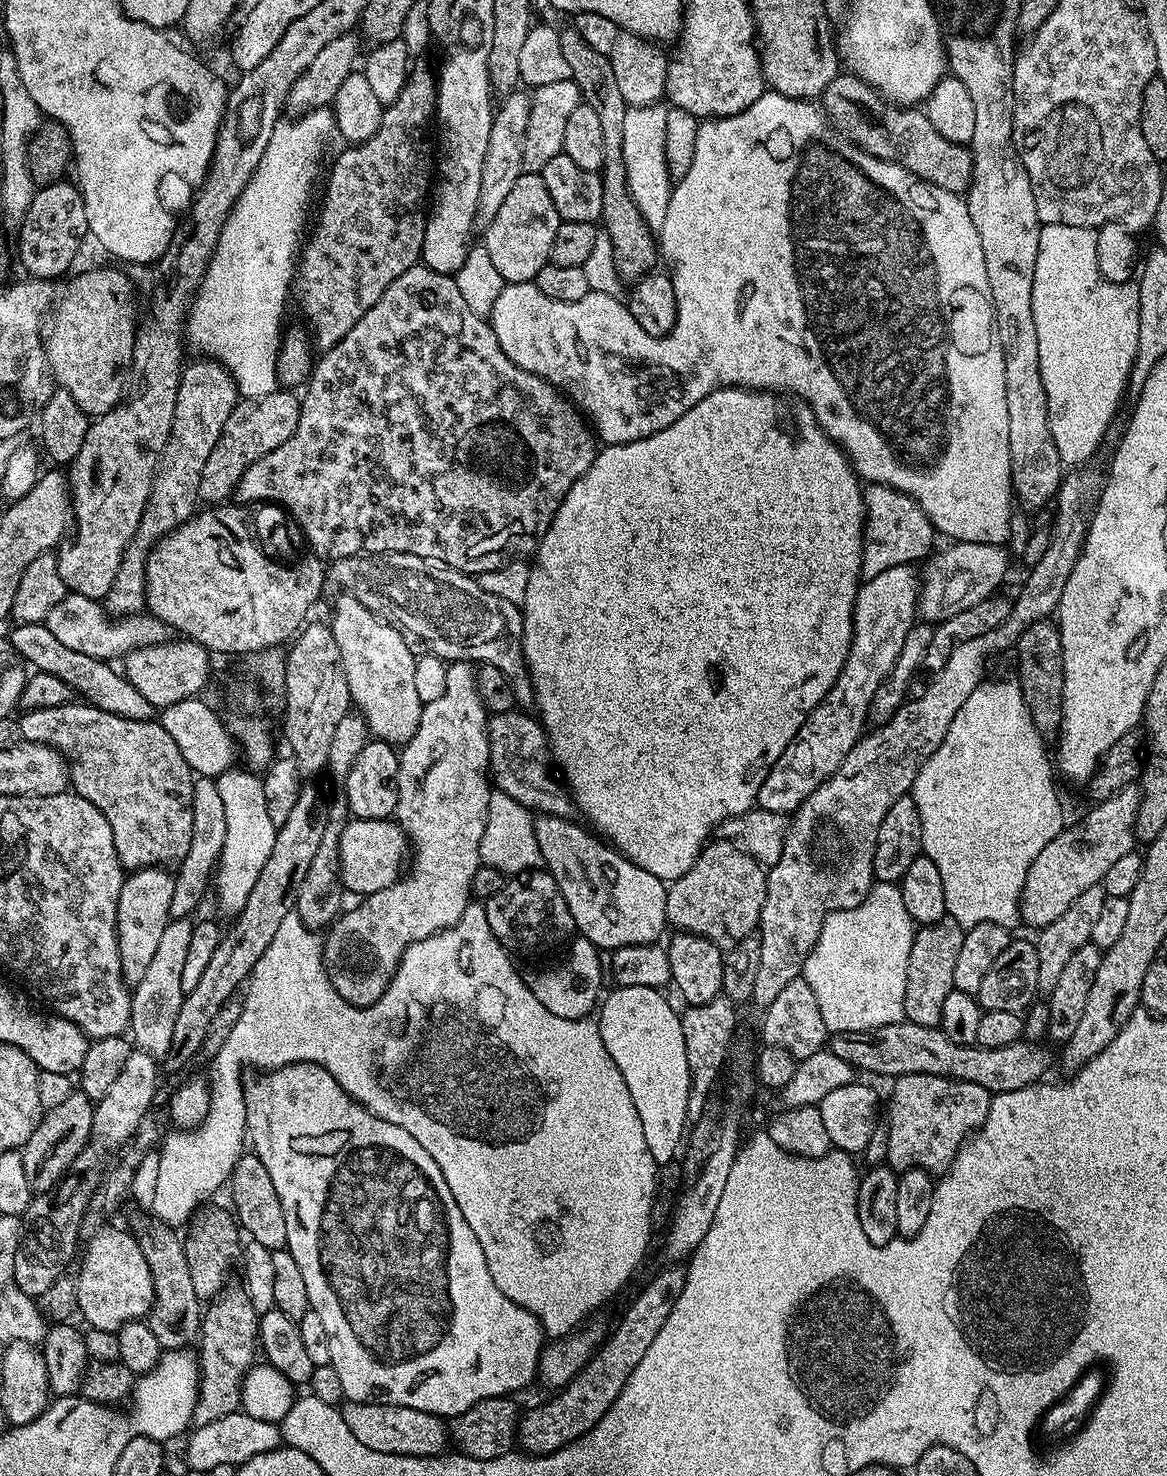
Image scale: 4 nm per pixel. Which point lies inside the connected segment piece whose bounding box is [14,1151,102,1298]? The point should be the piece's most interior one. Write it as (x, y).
(51, 1225)

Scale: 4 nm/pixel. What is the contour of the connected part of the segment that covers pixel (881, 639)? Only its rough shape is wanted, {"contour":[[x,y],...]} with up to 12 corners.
{"contour":[[922,576],[856,592],[834,686],[758,790],[795,813],[865,735],[870,702],[918,620]]}

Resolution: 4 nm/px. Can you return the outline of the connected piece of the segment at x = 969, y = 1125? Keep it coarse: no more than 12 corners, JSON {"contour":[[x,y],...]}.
{"contour":[[938,1074],[891,1084],[887,1167],[947,1172],[993,1093]]}

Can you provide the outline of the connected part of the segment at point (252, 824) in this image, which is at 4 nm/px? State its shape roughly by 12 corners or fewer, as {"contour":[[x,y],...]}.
{"contour":[[215,777],[226,842],[214,871],[222,911],[238,914],[277,829],[263,779]]}

